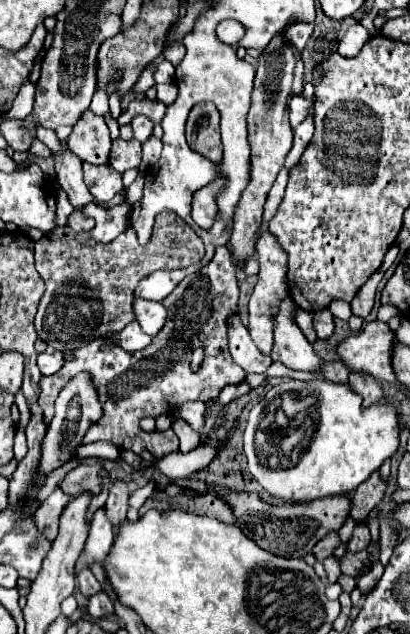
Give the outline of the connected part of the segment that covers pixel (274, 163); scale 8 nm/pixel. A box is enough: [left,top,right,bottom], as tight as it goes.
[229,33,303,265]

